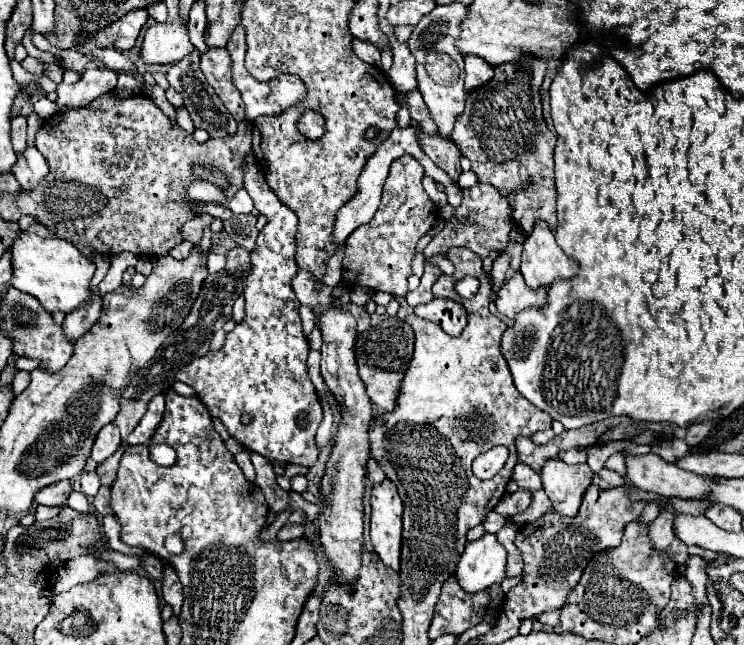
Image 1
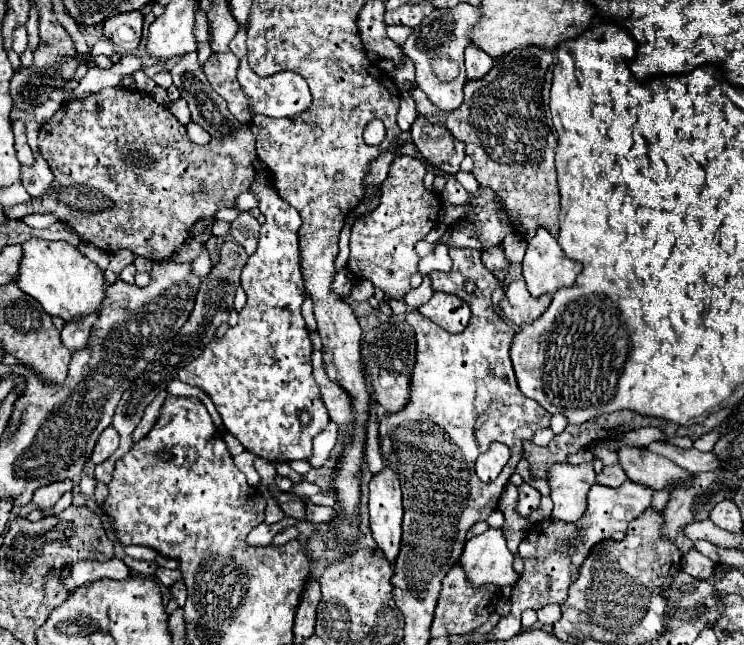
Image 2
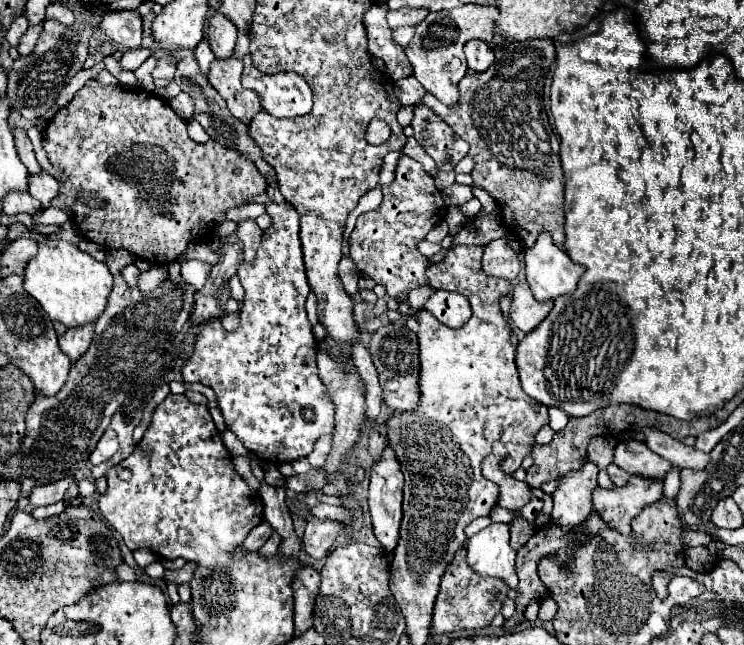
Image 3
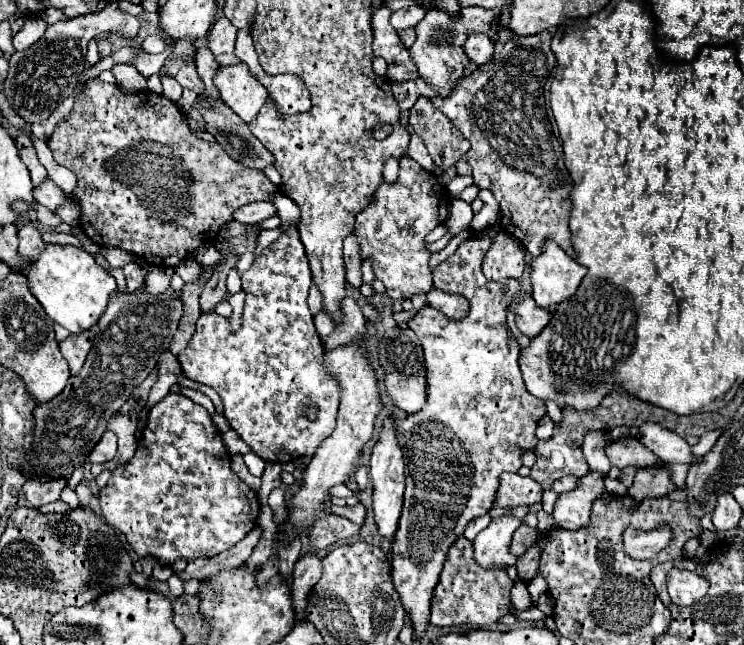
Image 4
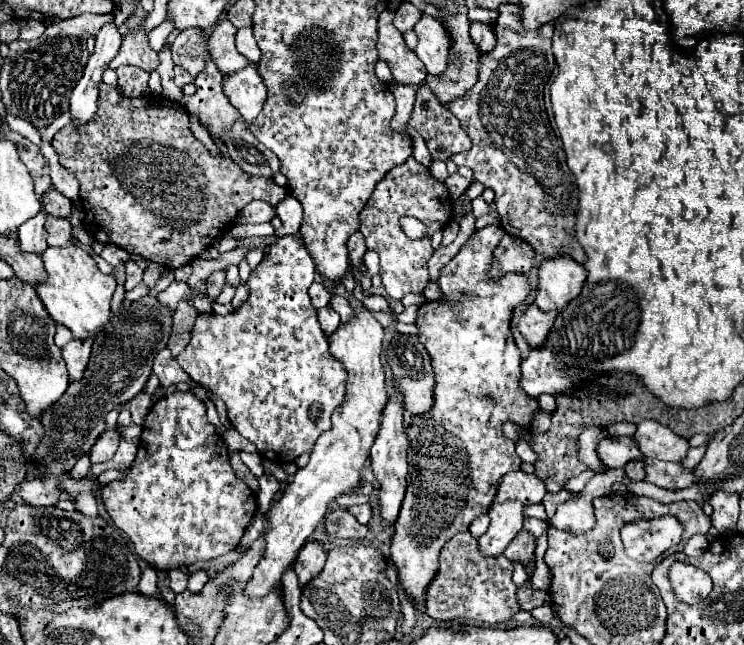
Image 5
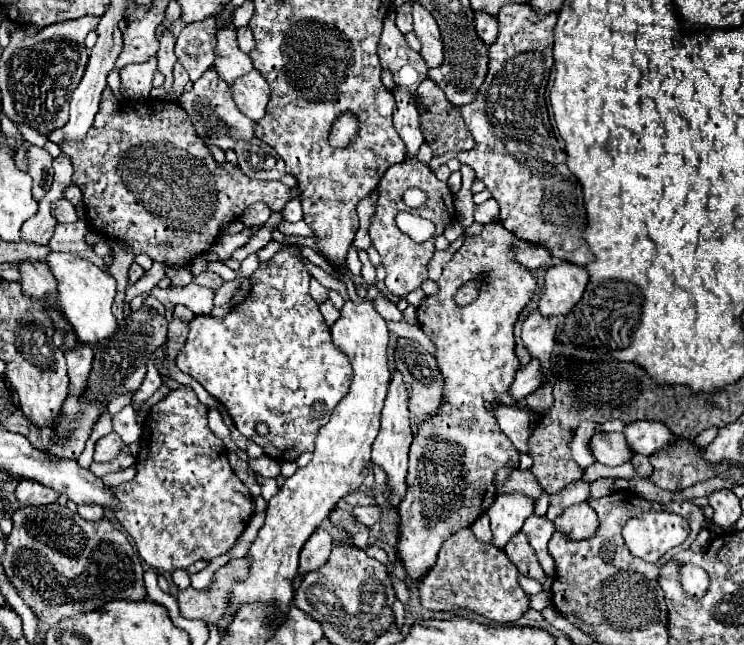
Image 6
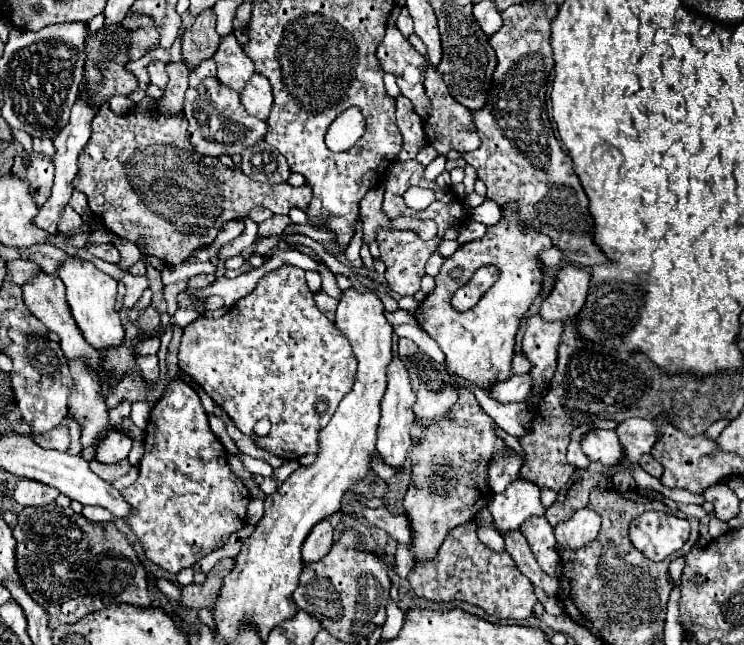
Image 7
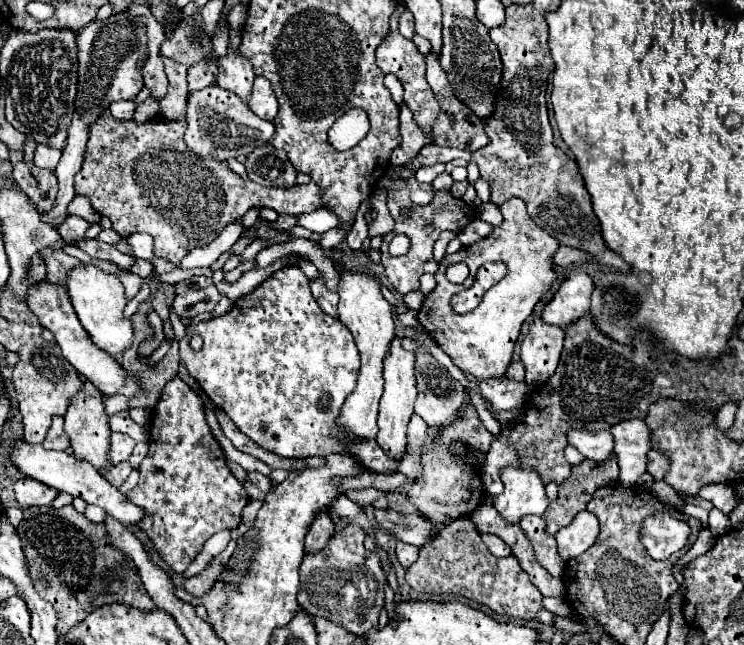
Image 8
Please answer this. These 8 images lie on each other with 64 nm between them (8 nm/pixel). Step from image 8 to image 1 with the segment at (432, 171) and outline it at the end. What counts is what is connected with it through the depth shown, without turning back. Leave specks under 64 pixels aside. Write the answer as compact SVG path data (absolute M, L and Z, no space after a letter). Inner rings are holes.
M522 54L514 62L494 66L494 76L480 88L474 88L466 96L466 106L460 116L456 116L452 140L460 146L460 152L472 162L480 182L492 184L502 192L512 206L512 220L516 228L526 234L532 232L538 220L544 220L550 230L556 230L556 184L554 184L554 146L556 134L552 134L542 116L540 86L548 68L548 60L534 54ZM418 88L412 90L412 92L408 92L406 102L410 106L410 116L412 116L414 122L422 122L424 118L432 118L430 112L428 112L428 106L424 104L424 98L420 96L420 90Z

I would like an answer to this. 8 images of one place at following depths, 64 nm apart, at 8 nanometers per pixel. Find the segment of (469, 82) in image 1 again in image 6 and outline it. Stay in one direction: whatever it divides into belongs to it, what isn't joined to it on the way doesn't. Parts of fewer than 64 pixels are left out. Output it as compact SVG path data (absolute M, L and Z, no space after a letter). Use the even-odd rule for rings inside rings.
M476 10L476 16L474 16L474 24L476 24L476 32L478 36L486 42L486 44L492 44L498 36L498 18L488 14L486 10Z

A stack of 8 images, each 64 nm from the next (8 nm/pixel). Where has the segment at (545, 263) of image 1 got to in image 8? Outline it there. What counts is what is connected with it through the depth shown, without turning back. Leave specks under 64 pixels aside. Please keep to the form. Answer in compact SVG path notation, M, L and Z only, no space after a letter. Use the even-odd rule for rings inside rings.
M572 270L568 278L560 284L554 298L546 304L542 320L554 326L570 326L578 322L590 310L590 296L594 292L594 282L586 272Z

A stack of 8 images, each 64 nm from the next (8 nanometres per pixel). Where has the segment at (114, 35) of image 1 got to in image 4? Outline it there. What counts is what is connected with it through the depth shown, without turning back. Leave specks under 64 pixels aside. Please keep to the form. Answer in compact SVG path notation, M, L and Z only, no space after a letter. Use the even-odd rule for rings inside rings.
M112 2L98 14L86 14L70 20L60 20L46 28L44 36L26 50L16 50L10 56L10 76L4 80L4 96L12 108L28 122L42 124L58 104L72 94L80 74L86 70L86 44L100 34L120 32L128 40L136 38L140 22L136 16L124 14Z

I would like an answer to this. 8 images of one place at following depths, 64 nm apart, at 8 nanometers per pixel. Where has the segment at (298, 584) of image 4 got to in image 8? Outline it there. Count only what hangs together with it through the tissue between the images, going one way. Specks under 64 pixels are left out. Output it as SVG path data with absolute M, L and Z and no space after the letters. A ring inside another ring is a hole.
M320 510L314 514L314 520L308 526L306 532L306 552L316 552L324 548L326 540L334 534L334 522L326 510Z

